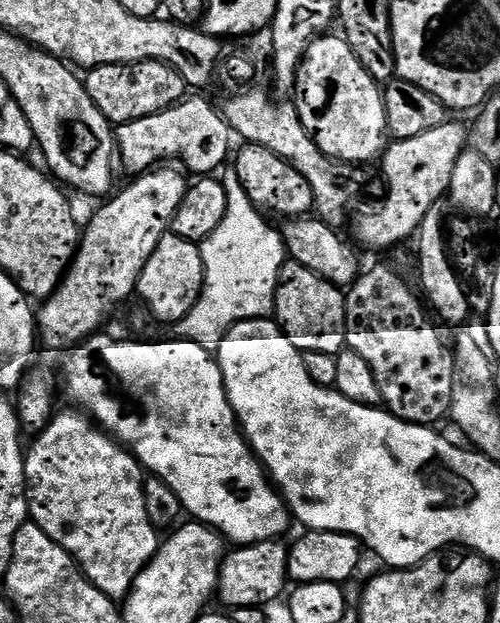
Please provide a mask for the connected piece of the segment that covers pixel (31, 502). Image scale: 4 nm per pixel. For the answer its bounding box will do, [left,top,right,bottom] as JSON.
[23,412,161,599]

